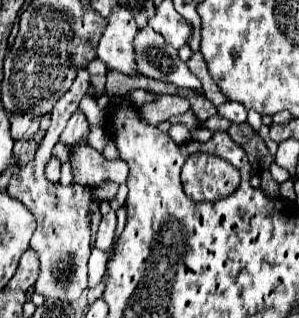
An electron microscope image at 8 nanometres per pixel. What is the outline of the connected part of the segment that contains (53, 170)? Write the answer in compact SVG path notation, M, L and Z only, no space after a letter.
M49 158L49 162L45 164L45 176L47 176L47 180L59 182L59 168L61 168L61 162L57 158Z

